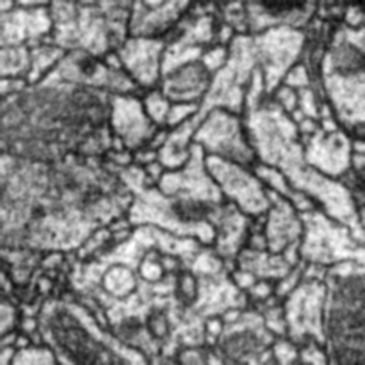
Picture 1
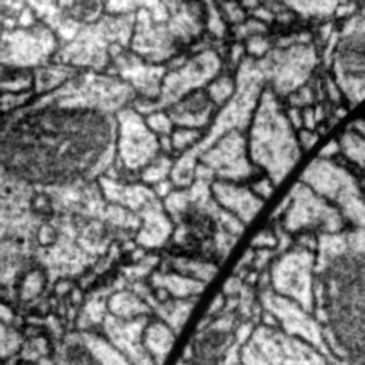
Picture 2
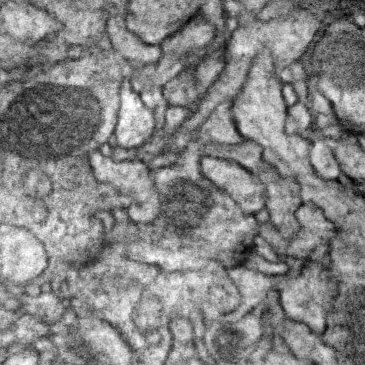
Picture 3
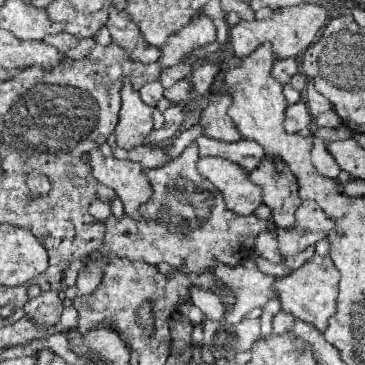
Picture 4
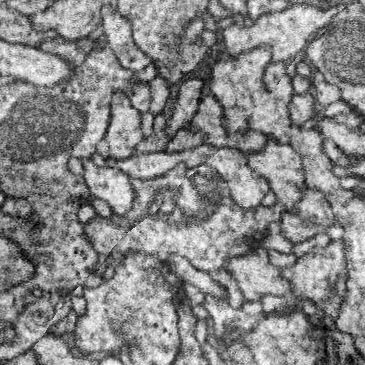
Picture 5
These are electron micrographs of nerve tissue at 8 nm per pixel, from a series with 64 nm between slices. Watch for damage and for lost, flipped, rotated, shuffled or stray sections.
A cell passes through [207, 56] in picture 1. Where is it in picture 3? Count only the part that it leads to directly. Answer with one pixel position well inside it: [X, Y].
[208, 72]

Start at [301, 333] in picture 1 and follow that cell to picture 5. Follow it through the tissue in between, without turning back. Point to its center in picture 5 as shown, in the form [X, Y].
[313, 277]

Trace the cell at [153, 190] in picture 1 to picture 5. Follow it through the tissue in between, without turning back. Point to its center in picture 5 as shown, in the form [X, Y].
[112, 185]

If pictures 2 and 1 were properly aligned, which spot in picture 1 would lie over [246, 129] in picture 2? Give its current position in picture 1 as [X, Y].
[236, 103]

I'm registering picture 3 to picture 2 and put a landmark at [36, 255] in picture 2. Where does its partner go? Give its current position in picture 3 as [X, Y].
[29, 232]

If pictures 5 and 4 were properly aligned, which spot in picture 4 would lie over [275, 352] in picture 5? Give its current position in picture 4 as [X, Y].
[267, 361]

